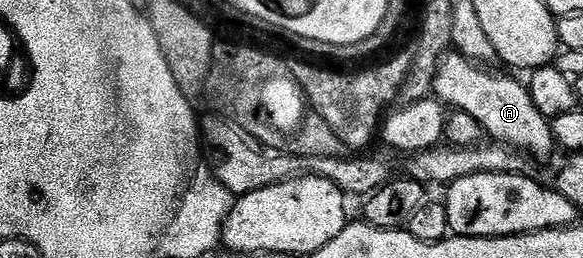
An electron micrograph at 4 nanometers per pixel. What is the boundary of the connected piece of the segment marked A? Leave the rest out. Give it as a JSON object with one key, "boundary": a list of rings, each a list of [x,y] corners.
{"boundary":[[[449,53],[437,64],[437,75],[433,78],[432,94],[446,105],[452,105],[463,113],[471,113],[479,121],[482,132],[490,140],[500,141],[526,156],[549,159],[558,150],[553,137],[553,124],[535,109],[528,86],[509,75],[496,75],[493,69],[474,65],[456,53]]]}

